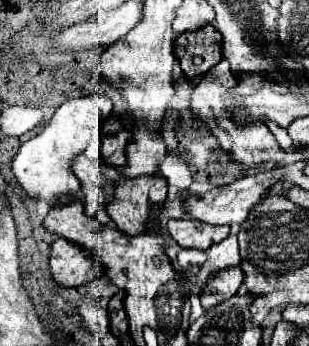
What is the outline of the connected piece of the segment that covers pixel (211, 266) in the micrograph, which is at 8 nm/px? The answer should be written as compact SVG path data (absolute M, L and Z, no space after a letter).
M229 235L223 243L217 243L215 247L209 247L207 251L207 261L201 265L199 275L193 277L193 285L197 291L201 291L203 283L211 279L211 275L223 267L237 267L241 257L239 257L239 247L237 247L237 235Z

